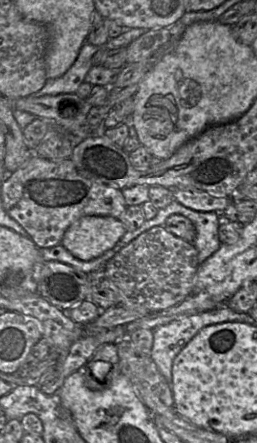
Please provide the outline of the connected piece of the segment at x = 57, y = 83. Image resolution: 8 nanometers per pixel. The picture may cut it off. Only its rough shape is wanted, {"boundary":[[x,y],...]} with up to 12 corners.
{"boundary":[[85,41],[75,62],[31,96],[76,93],[99,46]]}

